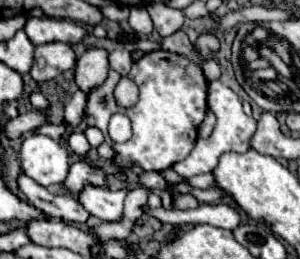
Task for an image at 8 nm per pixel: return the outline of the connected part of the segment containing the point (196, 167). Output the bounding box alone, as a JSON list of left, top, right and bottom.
[172,80,256,180]

